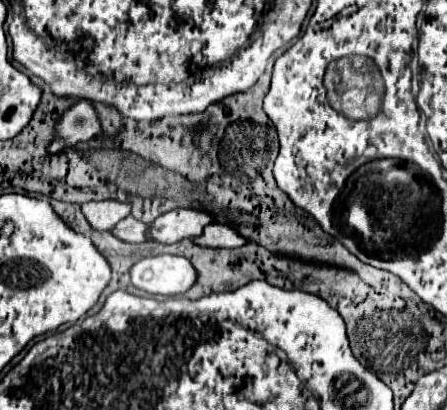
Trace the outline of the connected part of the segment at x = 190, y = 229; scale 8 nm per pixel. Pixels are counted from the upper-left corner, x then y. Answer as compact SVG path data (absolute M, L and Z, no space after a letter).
M173 209L151 223L149 237L159 243L177 243L185 237L193 239L213 223L213 213L203 209Z

